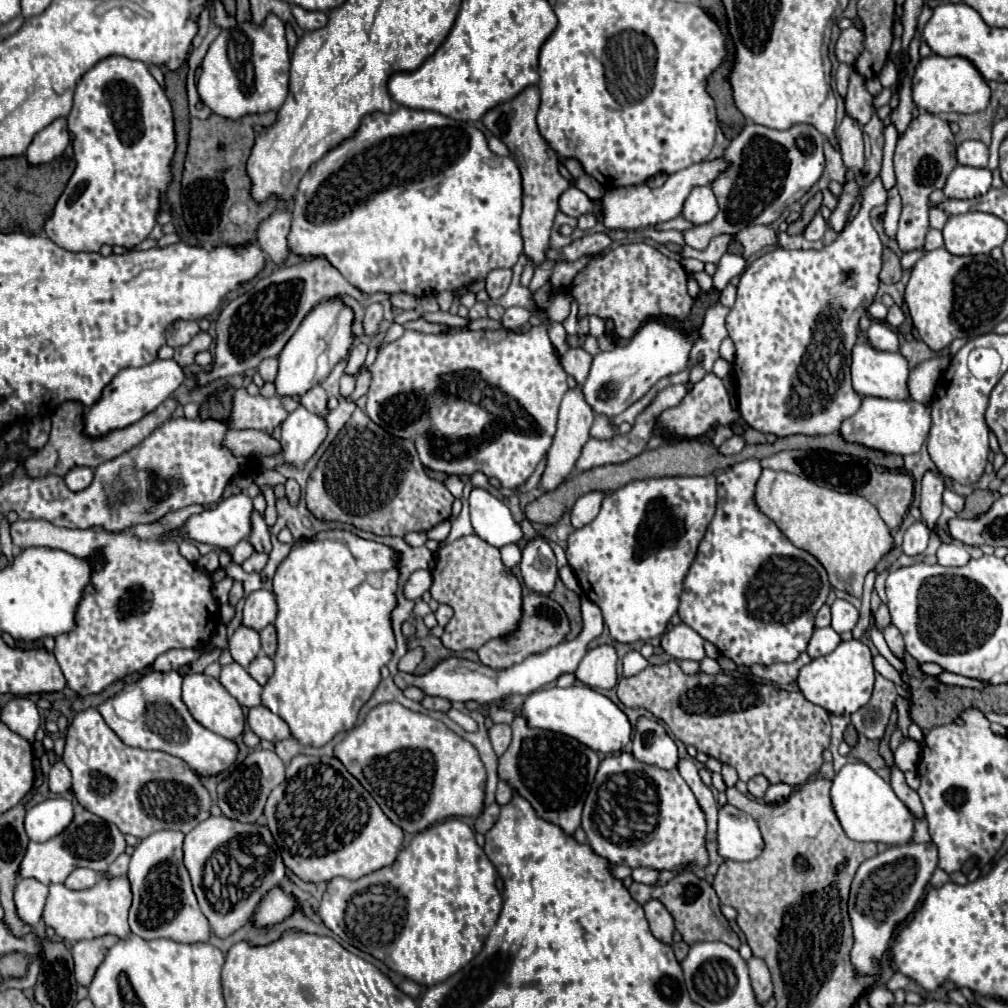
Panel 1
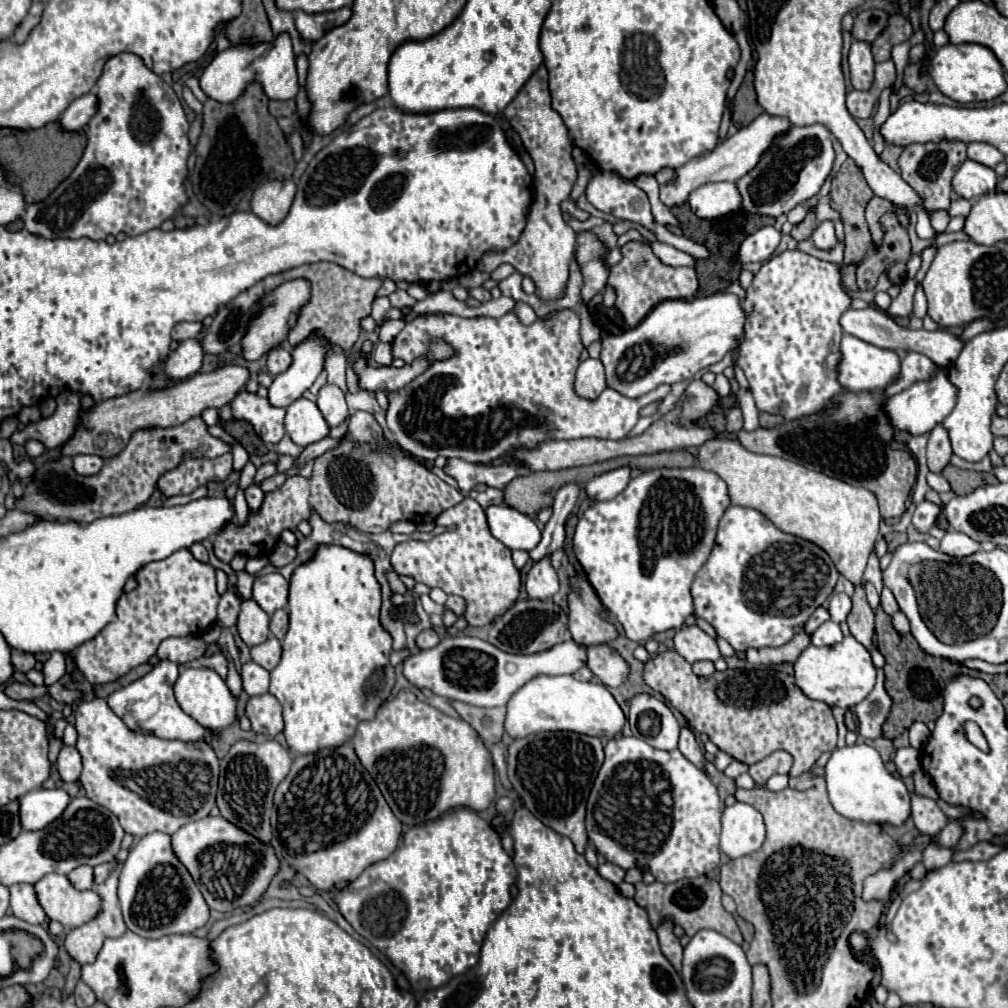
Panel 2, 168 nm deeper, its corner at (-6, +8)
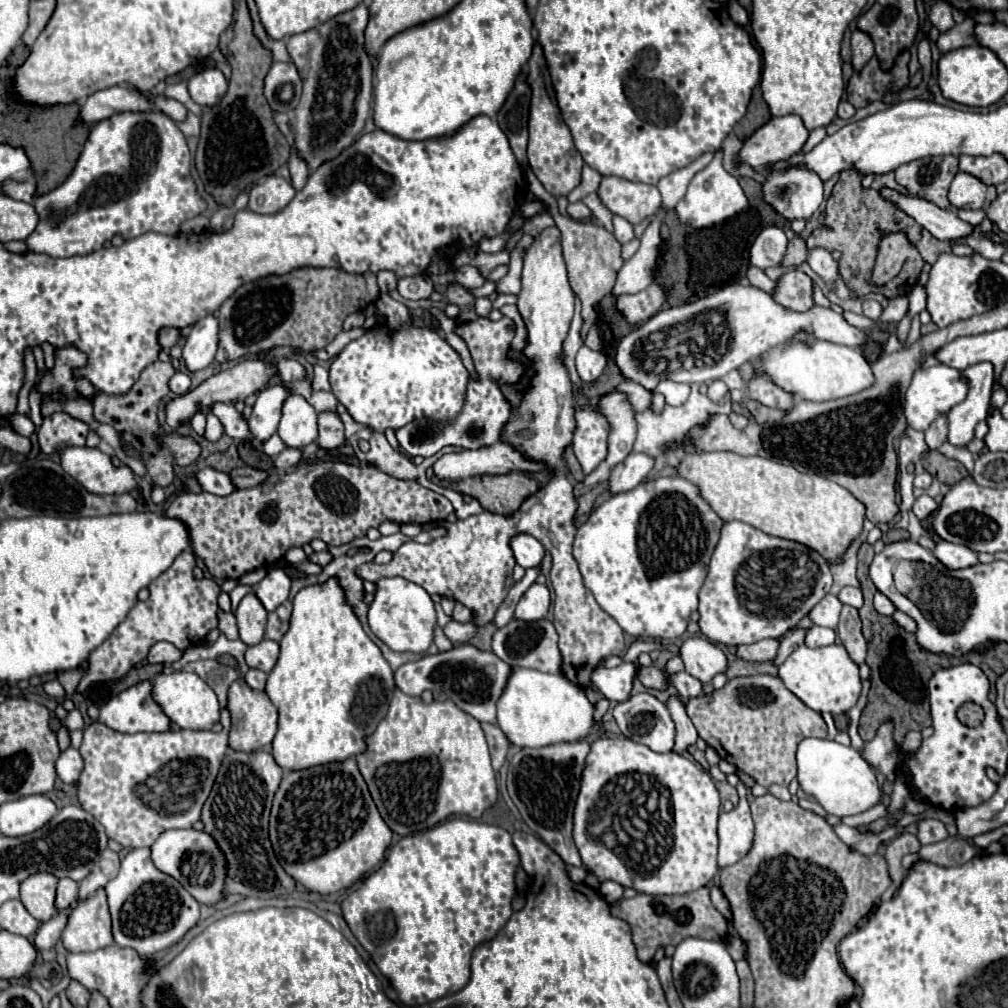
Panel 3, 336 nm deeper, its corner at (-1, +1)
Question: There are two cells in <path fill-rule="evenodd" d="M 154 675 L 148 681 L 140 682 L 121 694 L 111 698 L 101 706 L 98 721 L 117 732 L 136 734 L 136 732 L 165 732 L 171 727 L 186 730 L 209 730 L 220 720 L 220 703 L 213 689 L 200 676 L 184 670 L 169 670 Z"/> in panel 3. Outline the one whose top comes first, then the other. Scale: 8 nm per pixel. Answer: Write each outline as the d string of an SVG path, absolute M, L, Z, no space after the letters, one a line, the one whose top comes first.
M169 670L154 675L151 681L153 700L159 705L172 726L186 730L209 730L220 720L220 703L213 689L200 676L184 670Z
M143 681L111 698L101 706L98 721L117 732L165 732L171 729L172 722L153 700L151 681Z

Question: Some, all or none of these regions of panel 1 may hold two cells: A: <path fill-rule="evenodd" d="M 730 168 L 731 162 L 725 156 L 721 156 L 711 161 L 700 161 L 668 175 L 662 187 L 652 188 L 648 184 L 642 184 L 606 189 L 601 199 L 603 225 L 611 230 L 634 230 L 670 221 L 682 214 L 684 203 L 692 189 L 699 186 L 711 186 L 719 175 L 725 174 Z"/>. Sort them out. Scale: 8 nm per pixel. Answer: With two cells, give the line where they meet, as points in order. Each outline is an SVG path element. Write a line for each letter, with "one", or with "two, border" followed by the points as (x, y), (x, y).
A: one

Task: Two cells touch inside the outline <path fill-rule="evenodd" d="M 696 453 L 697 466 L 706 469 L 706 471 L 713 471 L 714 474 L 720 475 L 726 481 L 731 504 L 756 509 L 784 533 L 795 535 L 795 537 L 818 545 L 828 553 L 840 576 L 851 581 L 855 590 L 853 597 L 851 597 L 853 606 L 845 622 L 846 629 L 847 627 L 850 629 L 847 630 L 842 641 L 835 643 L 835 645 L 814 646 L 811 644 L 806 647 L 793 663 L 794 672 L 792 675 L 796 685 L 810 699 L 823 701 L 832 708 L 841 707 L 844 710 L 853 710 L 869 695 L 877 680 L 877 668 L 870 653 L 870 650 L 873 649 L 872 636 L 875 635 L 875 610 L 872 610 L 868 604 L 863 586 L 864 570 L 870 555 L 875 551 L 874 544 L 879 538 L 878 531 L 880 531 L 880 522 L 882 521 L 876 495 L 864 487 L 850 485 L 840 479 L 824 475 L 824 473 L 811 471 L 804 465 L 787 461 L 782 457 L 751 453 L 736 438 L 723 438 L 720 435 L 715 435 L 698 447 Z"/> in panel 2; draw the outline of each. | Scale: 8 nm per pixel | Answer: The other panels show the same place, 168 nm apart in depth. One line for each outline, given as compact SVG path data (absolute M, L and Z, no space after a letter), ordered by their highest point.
M715 435L698 447L696 453L697 466L706 469L706 471L713 471L714 474L720 475L726 481L731 504L751 507L751 509L760 511L784 533L810 541L828 553L840 576L851 581L855 590L851 597L853 606L845 622L846 629L850 627L847 633L852 634L867 650L873 649L871 643L872 636L875 635L875 610L872 610L868 604L863 586L863 575L870 555L875 551L874 544L879 538L878 531L880 531L880 522L882 521L876 495L864 487L850 485L840 479L824 475L824 473L811 471L804 465L787 461L782 457L751 453L736 438L723 438L720 435Z
M846 633L842 641L835 645L809 645L793 664L792 675L804 695L810 699L823 701L832 708L853 710L869 695L877 680L877 668L872 661L870 650L849 633Z

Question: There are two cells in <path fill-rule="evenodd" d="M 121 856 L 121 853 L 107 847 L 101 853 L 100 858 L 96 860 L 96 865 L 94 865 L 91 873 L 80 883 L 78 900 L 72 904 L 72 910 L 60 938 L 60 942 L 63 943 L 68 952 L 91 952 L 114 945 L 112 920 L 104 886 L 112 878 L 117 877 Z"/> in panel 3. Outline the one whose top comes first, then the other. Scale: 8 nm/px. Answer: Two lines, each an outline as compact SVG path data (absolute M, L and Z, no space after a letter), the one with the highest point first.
M107 847L101 853L100 858L96 860L96 865L94 865L91 873L80 883L78 899L89 898L97 888L104 887L112 878L117 877L121 856L121 853Z
M104 887L72 904L60 942L68 952L91 952L114 945L112 920Z

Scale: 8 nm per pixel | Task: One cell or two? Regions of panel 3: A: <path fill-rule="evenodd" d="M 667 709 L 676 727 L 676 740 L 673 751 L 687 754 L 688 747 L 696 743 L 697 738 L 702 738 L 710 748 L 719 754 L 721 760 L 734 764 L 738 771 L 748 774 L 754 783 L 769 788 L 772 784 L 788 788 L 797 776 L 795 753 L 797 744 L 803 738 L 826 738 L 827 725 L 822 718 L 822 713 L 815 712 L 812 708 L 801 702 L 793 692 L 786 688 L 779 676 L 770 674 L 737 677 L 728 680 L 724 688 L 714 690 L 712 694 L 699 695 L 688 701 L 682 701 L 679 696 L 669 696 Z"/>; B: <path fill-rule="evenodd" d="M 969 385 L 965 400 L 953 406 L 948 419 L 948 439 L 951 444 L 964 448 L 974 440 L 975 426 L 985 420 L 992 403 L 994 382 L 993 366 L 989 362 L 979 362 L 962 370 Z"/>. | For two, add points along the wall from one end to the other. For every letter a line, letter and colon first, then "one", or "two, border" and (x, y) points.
A: two, border (685, 702), (685, 711), (694, 725), (698, 736)
B: one

